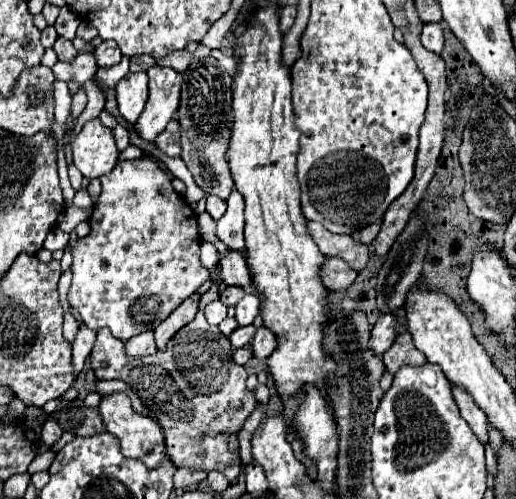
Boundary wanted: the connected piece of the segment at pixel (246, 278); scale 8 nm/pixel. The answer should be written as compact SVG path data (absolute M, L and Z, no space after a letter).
M228 249L224 255L220 255L218 265L220 265L220 279L224 285L236 285L242 289L248 289L252 285L250 273L246 273L246 261L242 251Z

